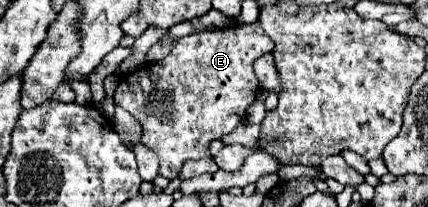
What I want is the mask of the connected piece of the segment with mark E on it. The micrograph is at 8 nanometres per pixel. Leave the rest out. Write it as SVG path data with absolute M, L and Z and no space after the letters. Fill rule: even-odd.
M258 21L252 25L198 31L182 37L162 61L148 63L120 79L114 103L142 125L142 143L160 159L158 175L174 179L184 161L210 157L210 141L236 129L260 89L252 65L272 49L274 43L258 27Z

